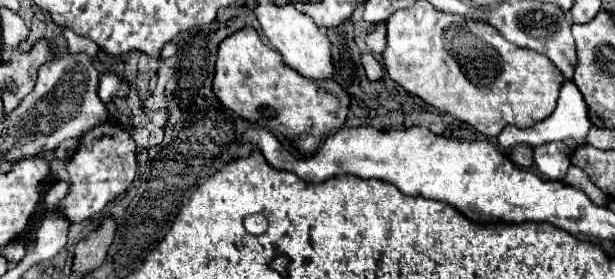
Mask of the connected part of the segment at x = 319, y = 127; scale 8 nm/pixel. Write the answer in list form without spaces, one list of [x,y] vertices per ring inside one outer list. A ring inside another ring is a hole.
[[[245,27],[241,31],[237,31],[235,35],[227,37],[219,45],[213,91],[227,109],[235,111],[237,115],[245,117],[251,123],[257,123],[259,127],[273,129],[273,131],[279,131],[281,135],[285,135],[301,155],[313,155],[319,149],[325,135],[335,133],[337,129],[343,127],[343,123],[347,119],[349,103],[351,103],[351,97],[333,79],[327,79],[327,81],[307,79],[307,77],[299,75],[295,69],[291,69],[289,65],[285,65],[281,55],[275,49],[267,47],[259,39],[259,35],[253,27]]]

